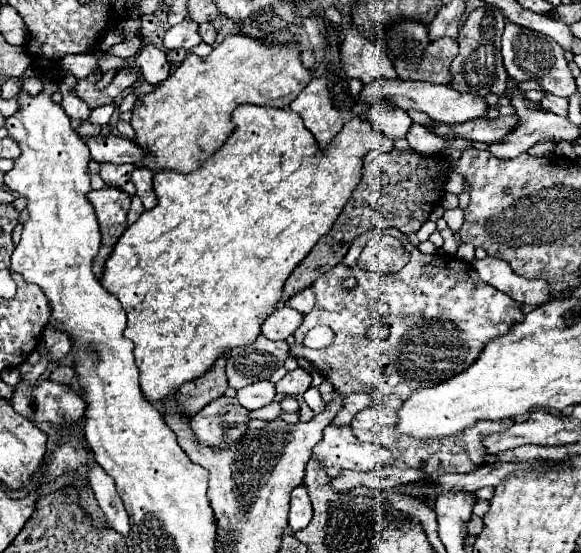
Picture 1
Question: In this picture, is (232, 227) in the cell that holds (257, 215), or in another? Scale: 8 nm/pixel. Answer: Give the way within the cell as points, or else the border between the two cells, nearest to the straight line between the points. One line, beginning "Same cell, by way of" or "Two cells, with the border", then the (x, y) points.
Same cell, by way of (245, 220)

